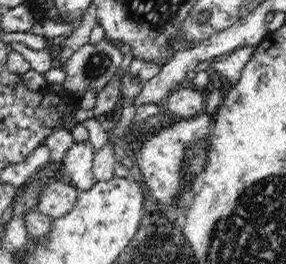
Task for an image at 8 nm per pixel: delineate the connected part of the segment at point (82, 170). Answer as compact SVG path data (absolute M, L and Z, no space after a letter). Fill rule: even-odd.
M89 139L82 142L74 140L61 160L67 180L78 190L88 190L96 183L92 173L94 156L95 152Z

